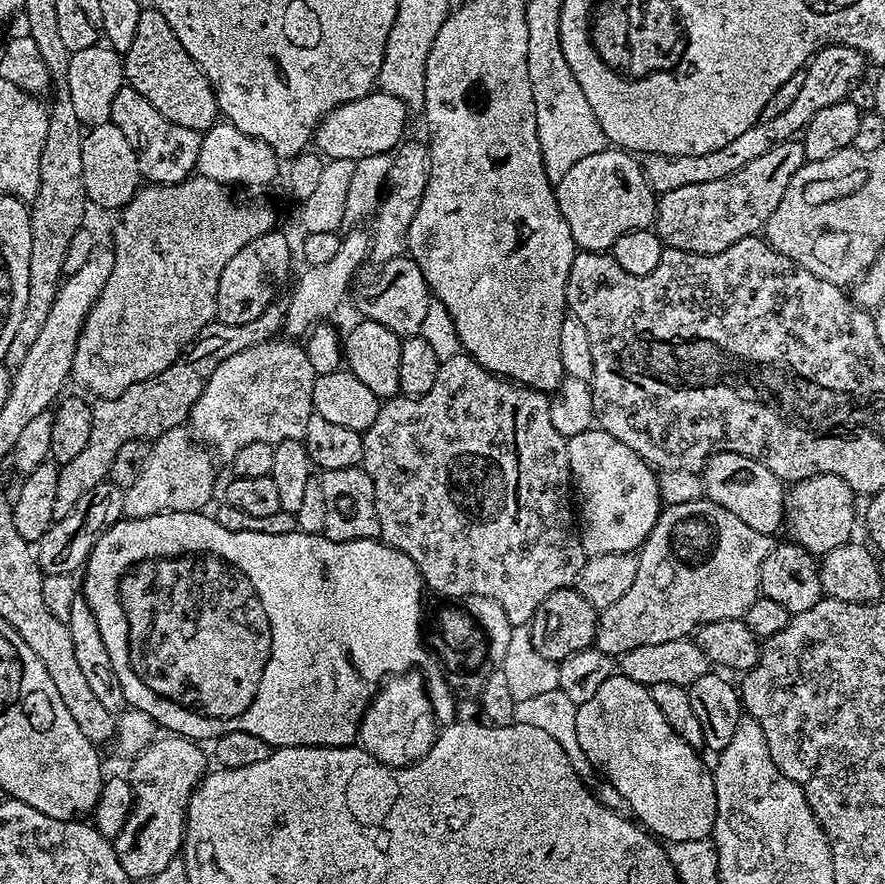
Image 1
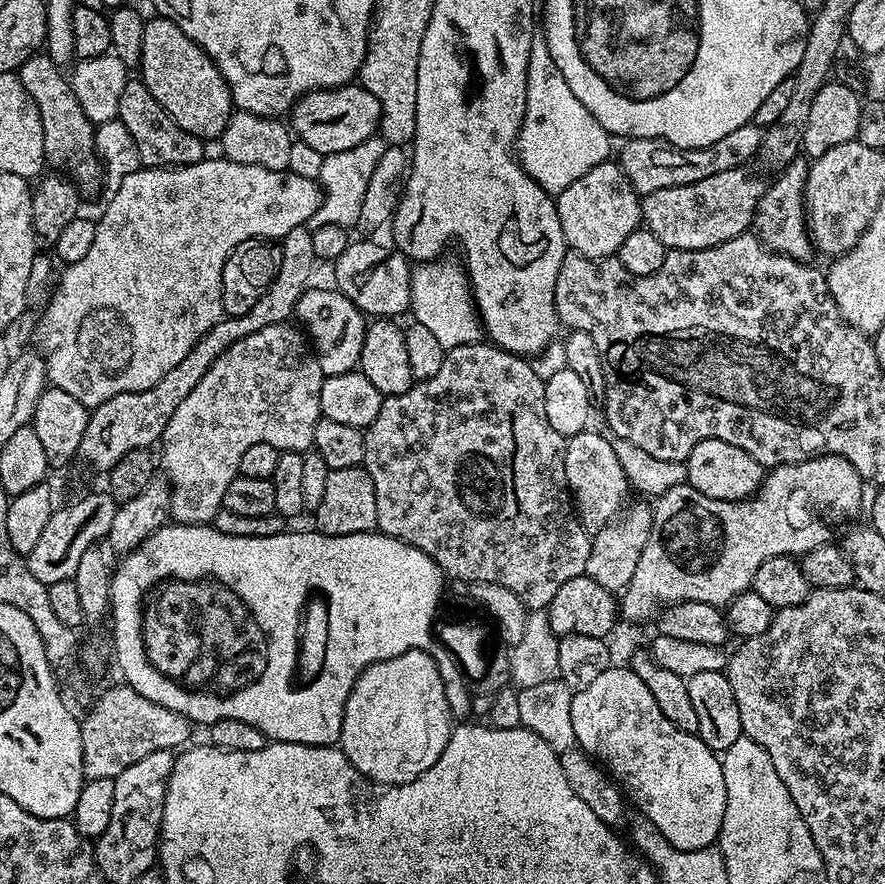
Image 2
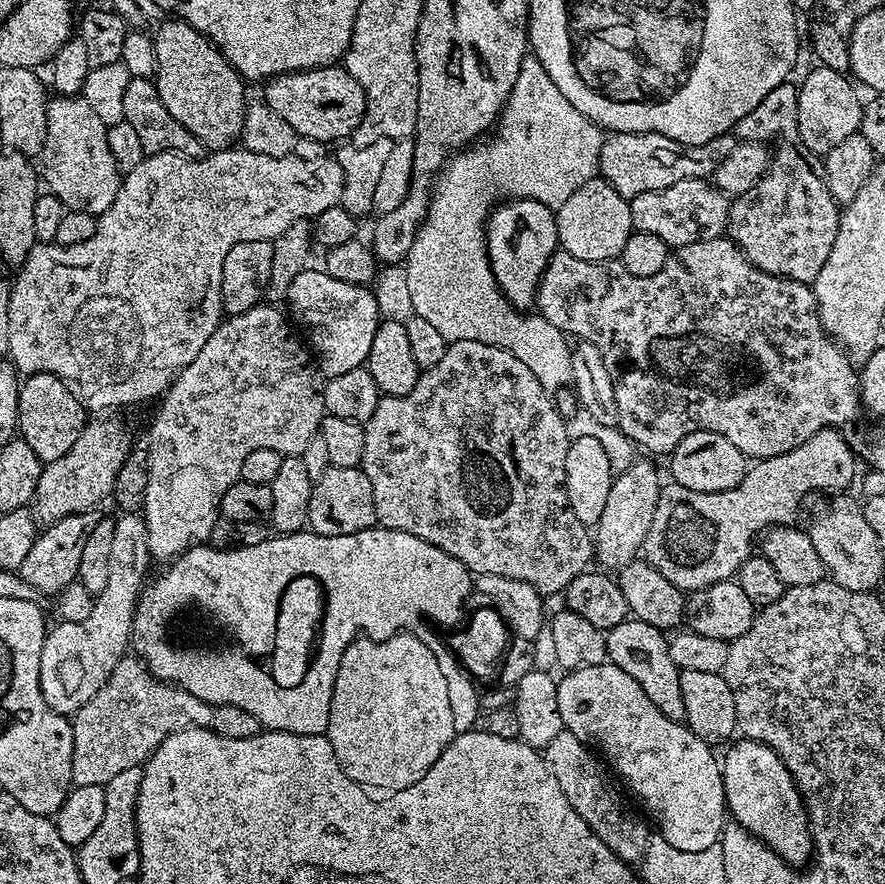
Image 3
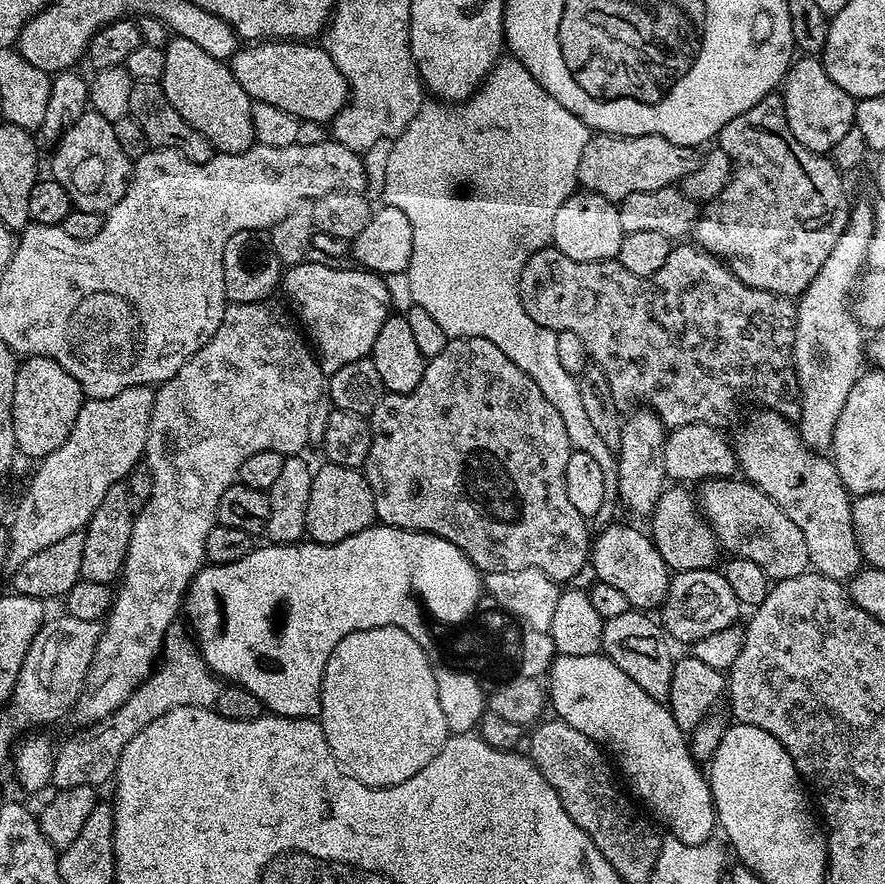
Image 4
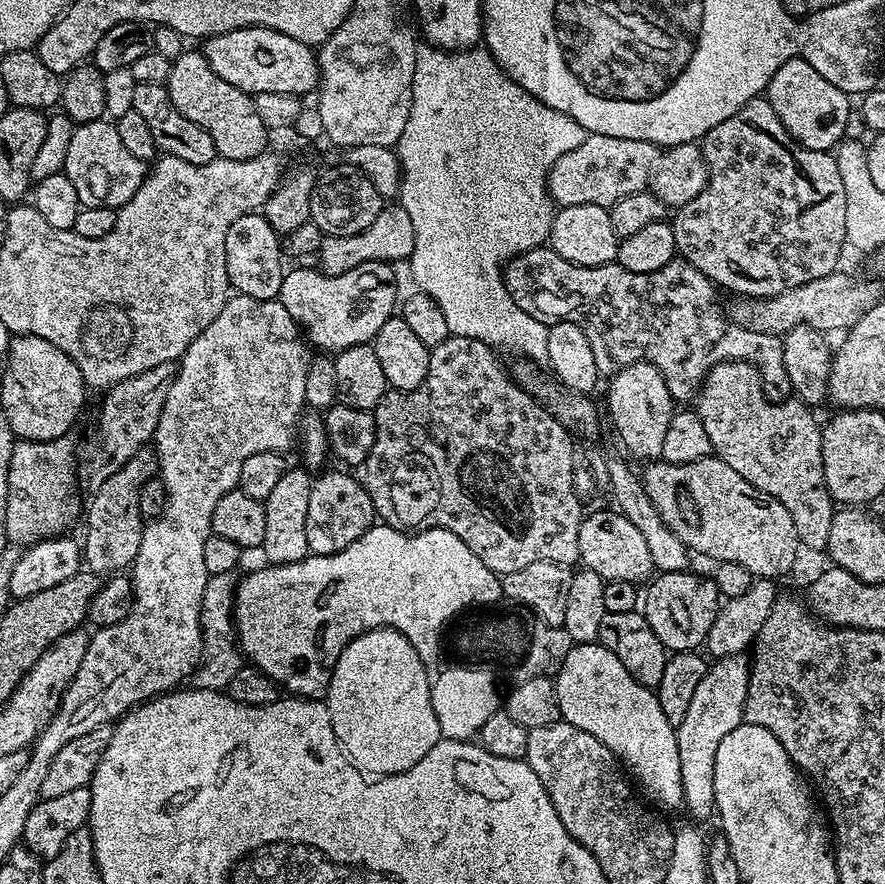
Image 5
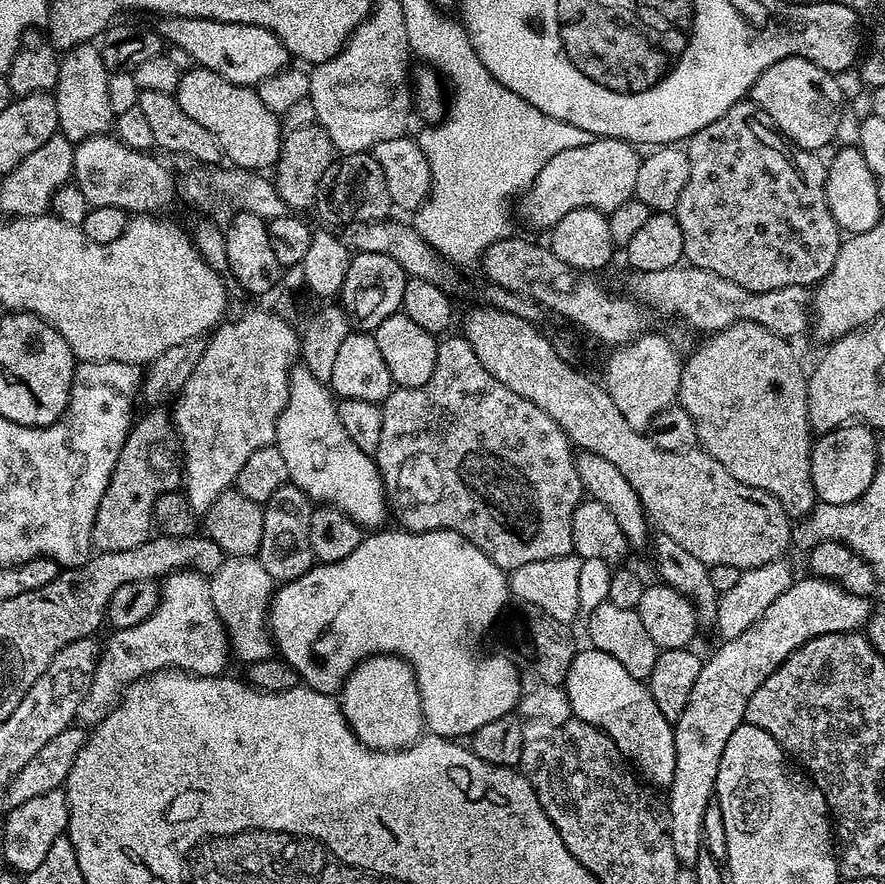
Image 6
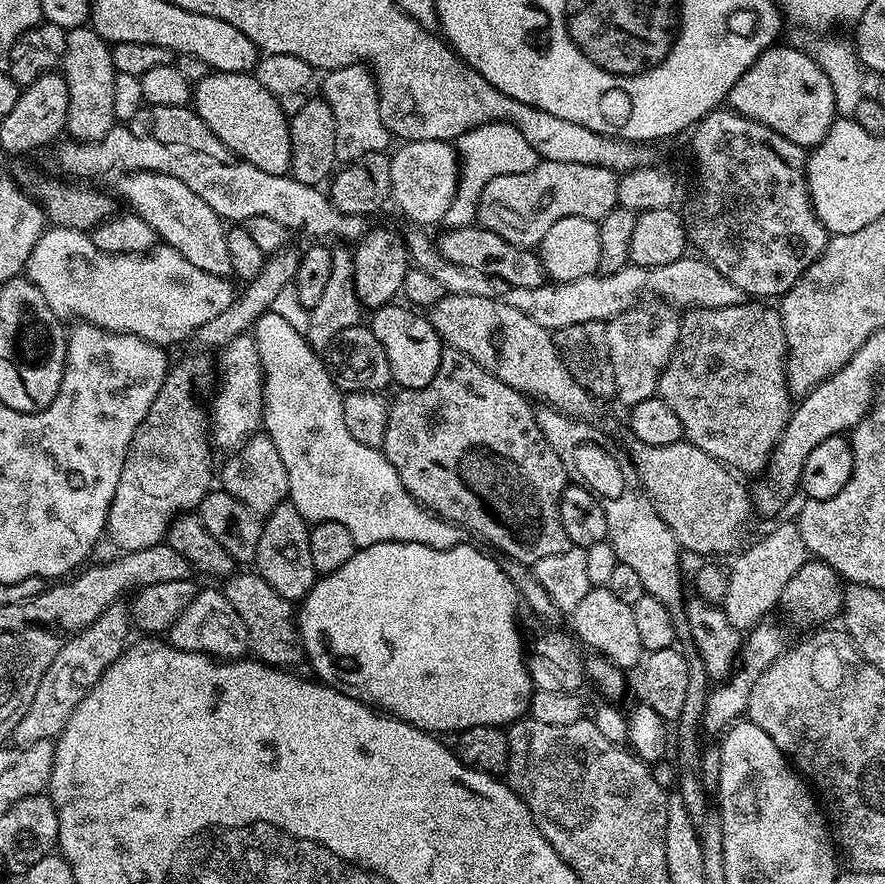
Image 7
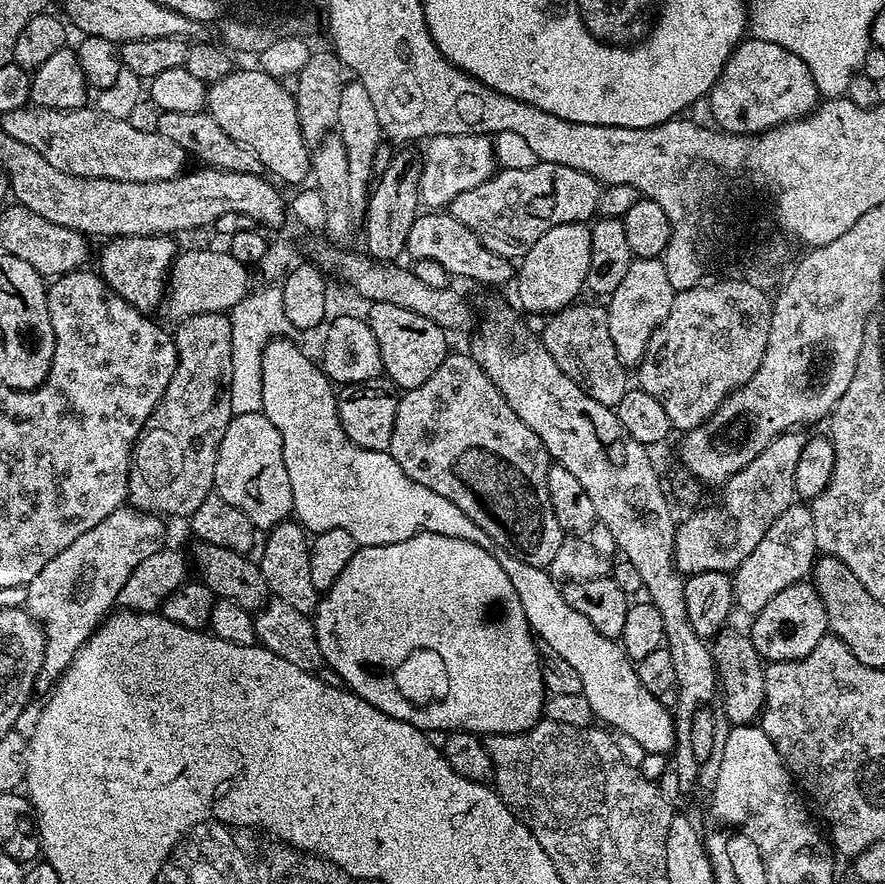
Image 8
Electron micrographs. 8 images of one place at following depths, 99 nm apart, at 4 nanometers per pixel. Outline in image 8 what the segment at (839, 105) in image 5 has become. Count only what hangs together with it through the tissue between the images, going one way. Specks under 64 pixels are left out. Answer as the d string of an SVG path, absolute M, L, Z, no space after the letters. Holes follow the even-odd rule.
M755 38L740 41L706 97L706 105L712 111L711 123L719 131L732 132L736 136L750 136L799 120L817 103L816 83L808 67L790 54L790 50Z

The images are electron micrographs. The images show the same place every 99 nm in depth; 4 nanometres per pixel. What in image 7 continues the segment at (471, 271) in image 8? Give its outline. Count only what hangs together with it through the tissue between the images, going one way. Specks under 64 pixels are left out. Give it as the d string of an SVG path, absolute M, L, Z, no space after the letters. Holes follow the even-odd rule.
M479 226L444 230L440 240L438 236L438 249L442 258L454 262L454 266L462 266L478 274L502 278L502 282L510 282L510 286L538 288L546 280L542 262L533 249L514 246L506 242L506 238L498 238L498 234Z

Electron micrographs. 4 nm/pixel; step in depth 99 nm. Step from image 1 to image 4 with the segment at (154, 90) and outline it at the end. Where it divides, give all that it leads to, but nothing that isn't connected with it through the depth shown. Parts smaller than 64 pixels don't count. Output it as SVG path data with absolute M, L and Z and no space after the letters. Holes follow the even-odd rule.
M173 35L164 48L166 70L162 87L170 106L212 143L220 154L238 154L256 143L254 122L252 121L253 100L234 78L231 67L225 61L214 58L190 42L190 38Z

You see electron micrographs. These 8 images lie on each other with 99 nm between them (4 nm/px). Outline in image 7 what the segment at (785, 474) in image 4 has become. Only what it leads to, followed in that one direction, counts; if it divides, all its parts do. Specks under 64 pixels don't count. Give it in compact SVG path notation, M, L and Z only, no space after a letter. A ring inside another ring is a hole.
M745 302L734 306L722 306L721 308L694 308L683 313L680 322L680 340L676 344L676 353L670 358L670 362L664 367L660 375L660 387L658 395L661 400L678 414L678 422L682 422L684 440L689 444L698 446L706 454L710 454L715 460L727 466L729 469L740 472L763 473L768 466L768 457L780 441L786 422L792 416L794 407L793 397L788 390L788 379L784 377L784 361L788 359L788 339L784 336L784 327L780 321L780 313L775 307L763 308L760 302Z

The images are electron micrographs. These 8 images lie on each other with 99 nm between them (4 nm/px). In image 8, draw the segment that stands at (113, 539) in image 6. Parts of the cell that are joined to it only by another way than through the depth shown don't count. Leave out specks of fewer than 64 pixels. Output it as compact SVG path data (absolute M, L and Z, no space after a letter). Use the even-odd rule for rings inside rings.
M207 312L185 316L174 331L176 369L170 386L162 394L158 406L146 418L132 449L134 475L130 480L131 507L161 518L190 518L206 498L214 492L214 462L218 462L218 446L230 426L233 412L230 406L231 388L231 318L222 312Z

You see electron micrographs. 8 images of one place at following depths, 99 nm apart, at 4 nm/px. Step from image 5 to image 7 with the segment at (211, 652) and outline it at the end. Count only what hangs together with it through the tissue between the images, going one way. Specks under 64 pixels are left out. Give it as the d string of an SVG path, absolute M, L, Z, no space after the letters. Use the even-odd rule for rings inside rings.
M240 570L223 581L222 591L230 606L238 610L238 618L246 622L251 655L273 666L296 666L305 659L304 647L300 644L298 616L293 601L282 598L252 570Z

